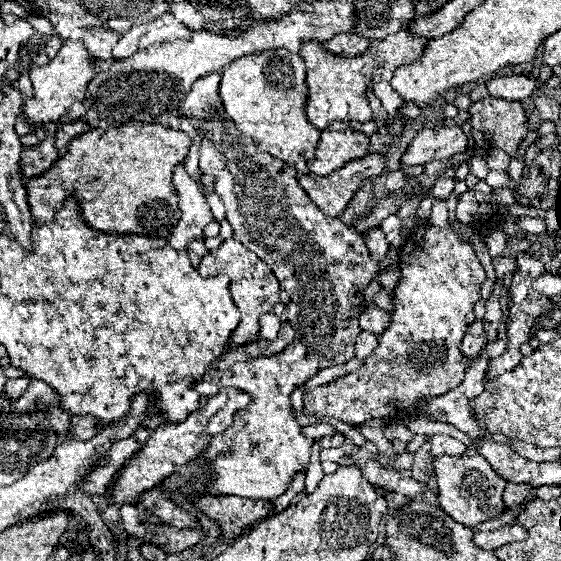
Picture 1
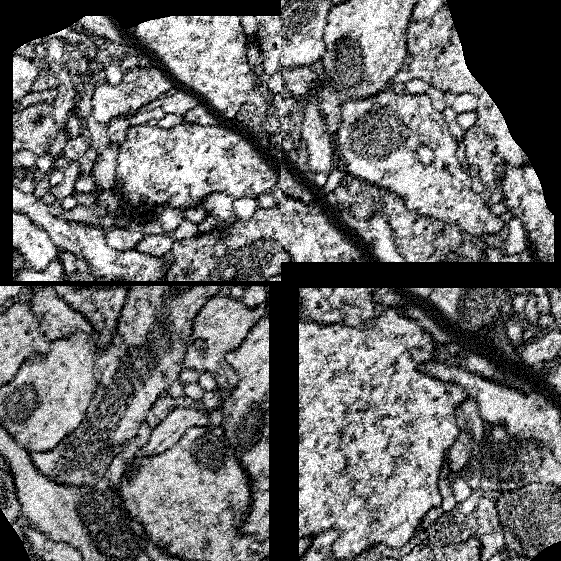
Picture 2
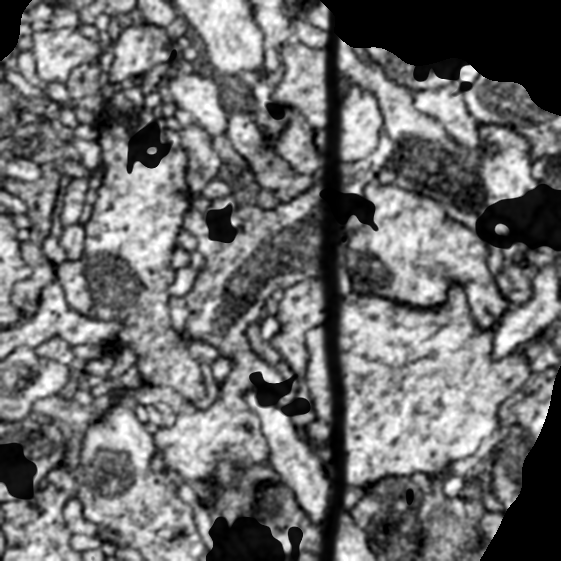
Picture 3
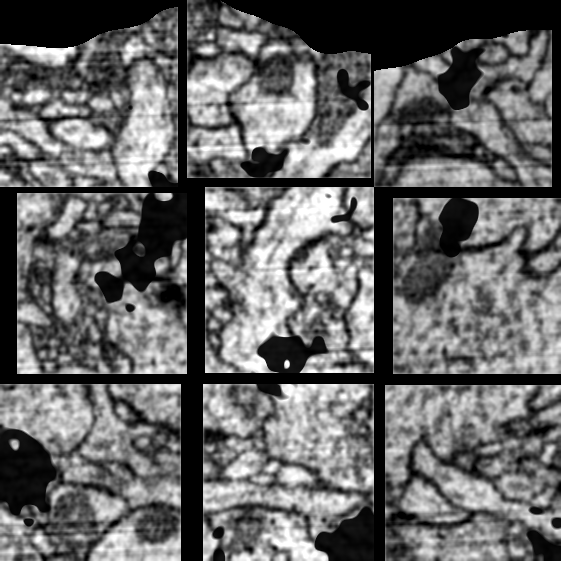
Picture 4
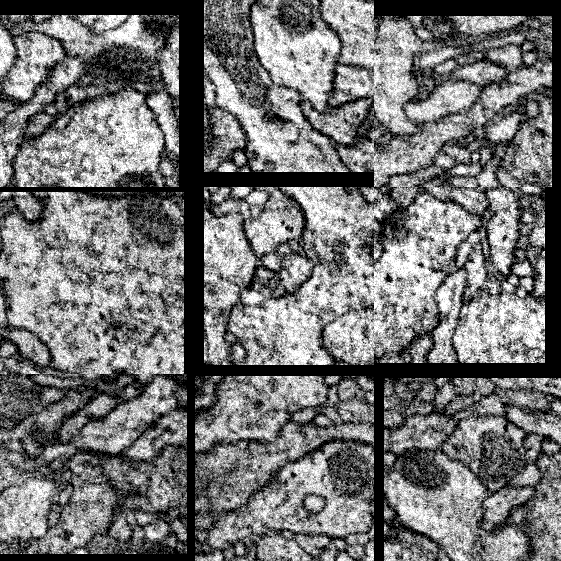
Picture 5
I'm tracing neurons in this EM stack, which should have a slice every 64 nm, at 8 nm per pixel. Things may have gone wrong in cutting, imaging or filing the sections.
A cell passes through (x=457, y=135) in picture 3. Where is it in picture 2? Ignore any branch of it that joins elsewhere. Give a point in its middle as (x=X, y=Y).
(x=51, y=550)

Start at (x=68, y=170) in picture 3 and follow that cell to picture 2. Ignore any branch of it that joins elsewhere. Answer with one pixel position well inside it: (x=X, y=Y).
(x=117, y=130)

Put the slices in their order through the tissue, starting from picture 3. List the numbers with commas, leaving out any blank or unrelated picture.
3, 1, 2, 5, 4

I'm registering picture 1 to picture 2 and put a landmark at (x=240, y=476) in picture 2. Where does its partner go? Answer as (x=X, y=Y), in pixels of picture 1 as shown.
(x=112, y=233)

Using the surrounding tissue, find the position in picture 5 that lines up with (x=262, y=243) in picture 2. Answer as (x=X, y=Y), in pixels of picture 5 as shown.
(x=346, y=276)

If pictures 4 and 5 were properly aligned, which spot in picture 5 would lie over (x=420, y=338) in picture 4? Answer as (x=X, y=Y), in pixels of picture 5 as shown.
(x=161, y=287)

